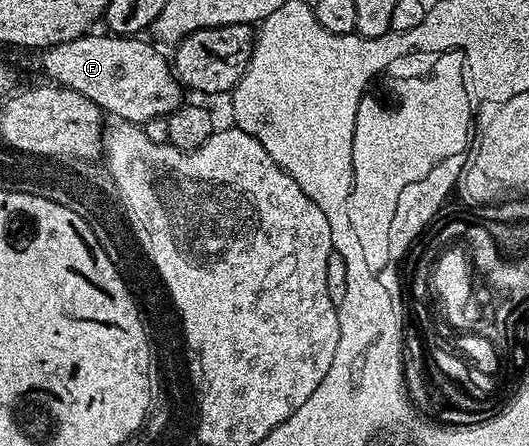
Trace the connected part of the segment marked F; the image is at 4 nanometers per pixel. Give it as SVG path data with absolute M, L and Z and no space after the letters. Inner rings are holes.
M89 34L82 38L74 38L70 42L62 42L53 48L45 48L39 53L40 68L49 76L53 85L62 88L73 88L78 94L90 98L99 106L100 111L116 120L125 120L131 124L143 126L150 118L169 116L182 103L182 84L167 55L159 52L161 49L155 43L147 44L144 38L135 36L113 36Z

